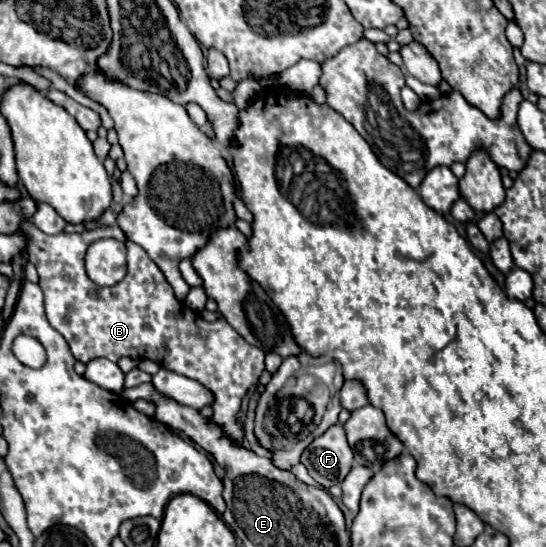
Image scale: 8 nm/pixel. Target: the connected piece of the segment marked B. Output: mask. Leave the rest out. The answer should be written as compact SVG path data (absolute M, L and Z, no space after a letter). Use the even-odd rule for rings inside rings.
M24 221L20 231L28 233L28 261L36 265L40 275L48 321L64 335L78 361L88 363L102 355L110 361L118 361L120 357L150 359L164 369L202 383L214 395L208 421L220 425L228 439L242 445L244 429L238 423L238 413L248 389L258 383L258 377L264 371L262 349L246 343L224 317L208 323L198 311L178 301L158 265L140 245L128 241L118 225L96 227L72 235L46 235L30 221ZM106 237L122 239L128 247L128 275L112 287L92 283L84 269L88 245Z

